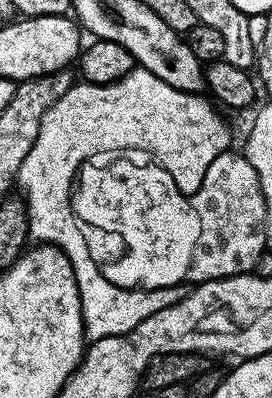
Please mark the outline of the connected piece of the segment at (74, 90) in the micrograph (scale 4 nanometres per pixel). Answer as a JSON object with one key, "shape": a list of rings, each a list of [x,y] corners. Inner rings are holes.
{"shape":[[[134,69],[127,75],[121,77],[115,83],[105,85],[88,83],[86,81],[76,82],[45,113],[41,121],[41,131],[33,149],[29,149],[29,155],[19,169],[17,176],[17,187],[27,194],[25,206],[27,208],[27,229],[32,240],[43,245],[58,247],[69,257],[69,261],[75,270],[75,276],[79,282],[79,296],[83,302],[83,334],[88,340],[104,339],[114,335],[128,335],[145,317],[153,317],[157,313],[160,304],[166,296],[159,291],[151,291],[151,295],[131,295],[131,291],[115,291],[107,279],[103,279],[103,267],[95,267],[91,263],[91,254],[99,255],[103,263],[111,263],[112,266],[121,265],[128,255],[139,253],[143,261],[165,261],[167,251],[171,251],[171,243],[175,233],[183,235],[191,229],[191,219],[197,221],[194,202],[183,203],[179,199],[179,191],[171,187],[171,179],[167,175],[161,175],[157,183],[151,185],[151,199],[131,199],[133,195],[121,195],[117,197],[111,193],[111,183],[107,179],[87,179],[87,195],[91,195],[91,216],[82,218],[77,208],[77,195],[83,195],[81,183],[85,178],[85,170],[94,169],[95,173],[111,173],[111,171],[99,171],[99,160],[97,157],[107,155],[110,151],[126,151],[138,149],[144,151],[151,149],[152,159],[162,161],[169,169],[170,176],[175,176],[178,185],[183,191],[188,191],[194,197],[201,189],[201,181],[205,177],[205,169],[213,165],[213,161],[222,151],[232,146],[231,131],[223,124],[223,119],[214,111],[206,98],[199,93],[190,91],[178,91],[173,85],[165,85],[161,77],[142,69]],[[90,219],[115,219],[115,223],[107,223],[107,231],[117,231],[127,238],[128,243],[123,243],[123,255],[115,259],[115,247],[99,247],[99,243],[91,243],[95,235],[91,235]]]}

